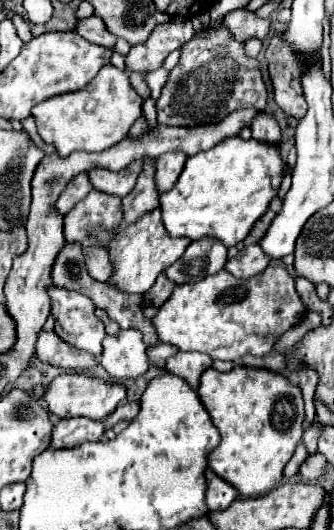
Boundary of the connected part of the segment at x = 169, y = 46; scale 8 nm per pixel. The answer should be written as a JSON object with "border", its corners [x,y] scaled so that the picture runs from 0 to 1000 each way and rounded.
{"border":[[[524,30],[512,34],[512,45],[470,45],[464,60],[452,60],[440,79],[392,87],[386,102],[374,106],[380,132],[392,136],[470,132],[494,106],[542,91],[554,79],[566,79],[578,64],[584,57],[560,30]]]}

